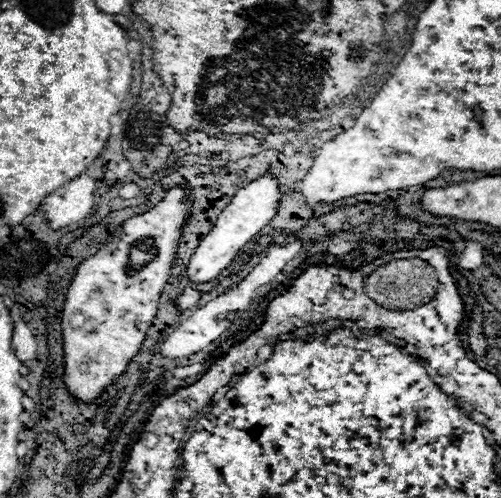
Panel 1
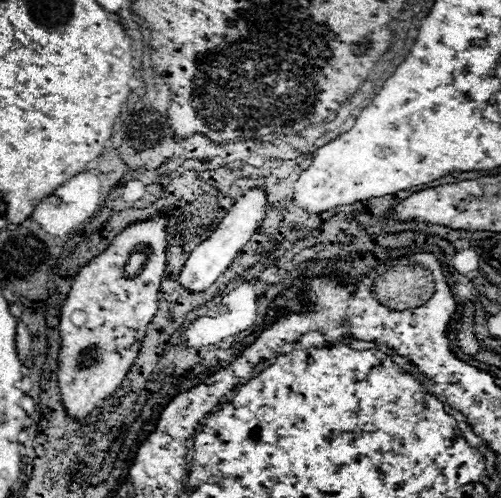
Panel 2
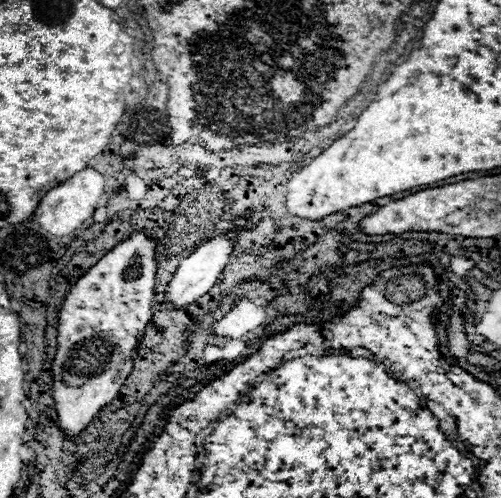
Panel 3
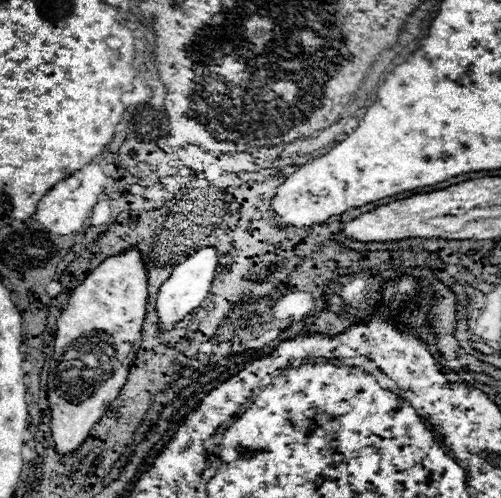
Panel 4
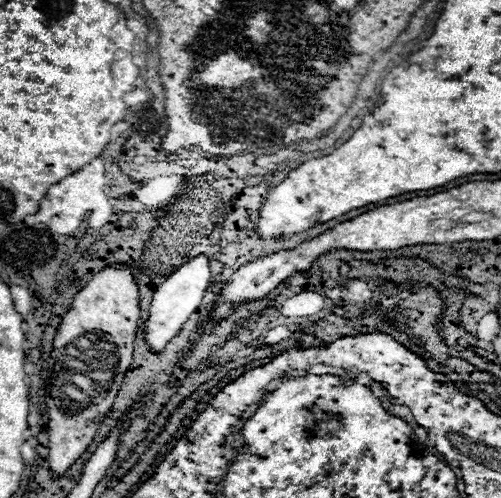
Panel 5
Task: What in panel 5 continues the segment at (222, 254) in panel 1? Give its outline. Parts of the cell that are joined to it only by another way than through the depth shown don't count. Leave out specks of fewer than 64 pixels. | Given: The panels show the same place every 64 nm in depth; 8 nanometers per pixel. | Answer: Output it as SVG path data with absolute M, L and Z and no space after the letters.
M198 256L188 264L180 266L174 274L168 276L166 282L160 284L160 288L154 292L154 298L148 308L148 320L144 324L144 340L150 346L150 350L154 352L164 350L164 346L180 332L182 324L190 318L190 314L198 310L208 286L210 286L210 268L204 256Z

